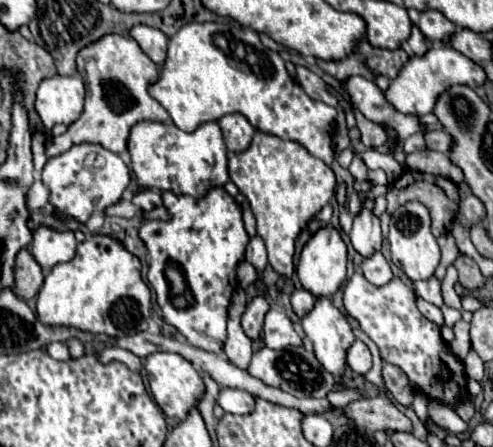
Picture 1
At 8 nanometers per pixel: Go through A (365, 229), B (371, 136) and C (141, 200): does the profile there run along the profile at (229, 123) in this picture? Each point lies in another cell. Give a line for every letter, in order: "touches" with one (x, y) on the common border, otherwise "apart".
A: apart
B: apart
C: apart

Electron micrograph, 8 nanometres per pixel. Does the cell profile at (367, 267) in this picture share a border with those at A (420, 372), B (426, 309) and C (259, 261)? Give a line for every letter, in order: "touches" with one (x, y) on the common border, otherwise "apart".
A: touches (371, 282)
B: apart
C: apart

